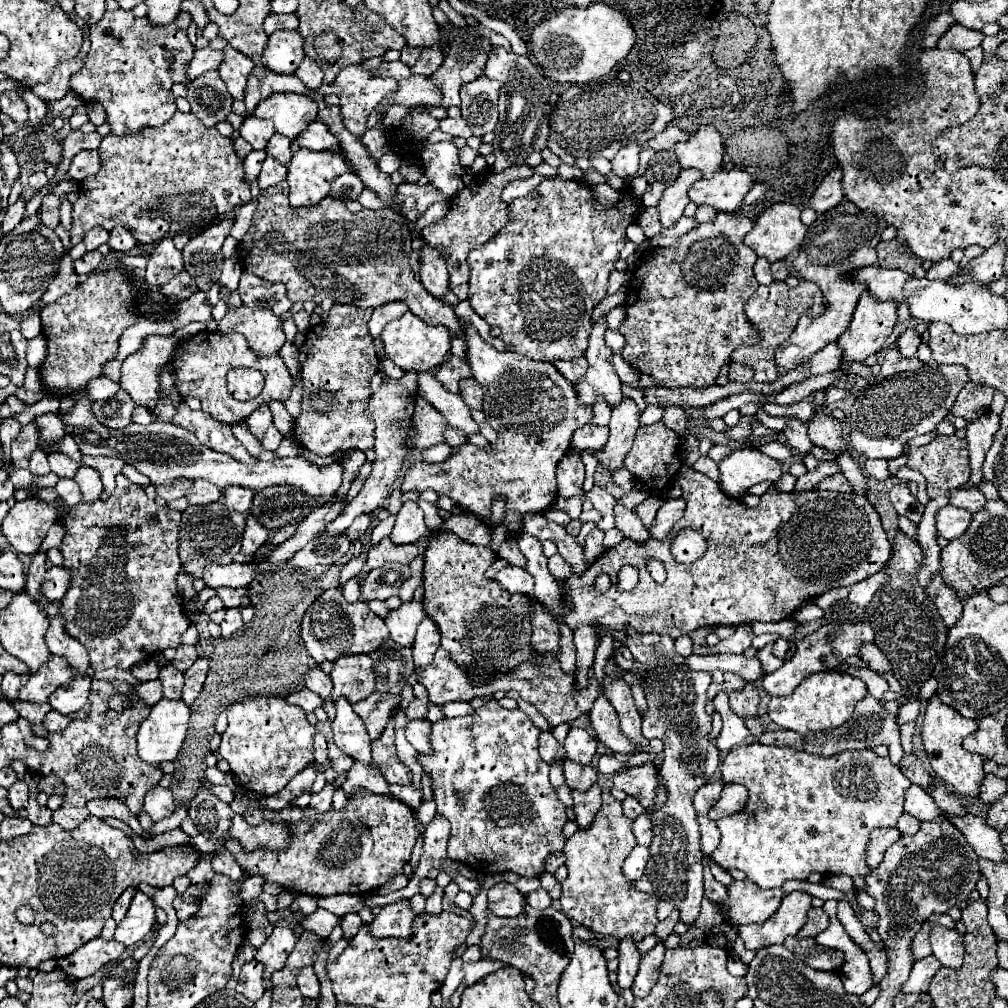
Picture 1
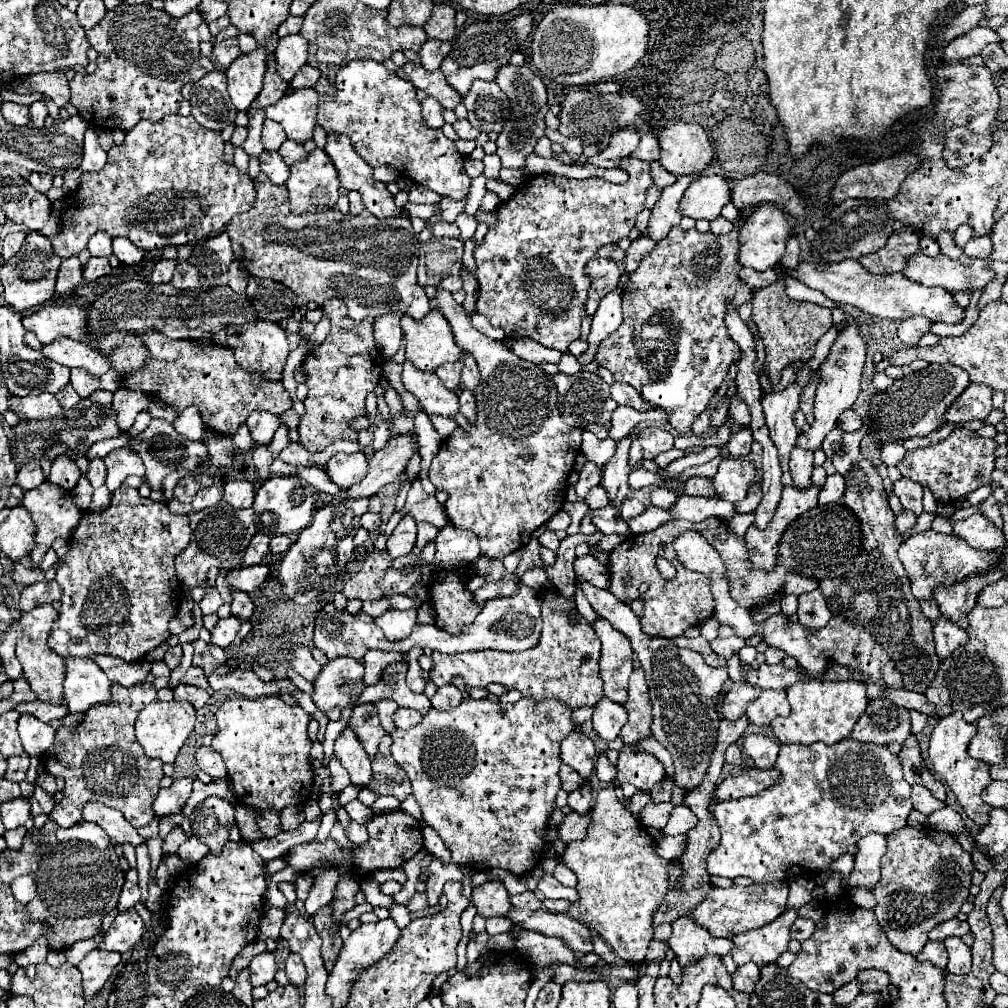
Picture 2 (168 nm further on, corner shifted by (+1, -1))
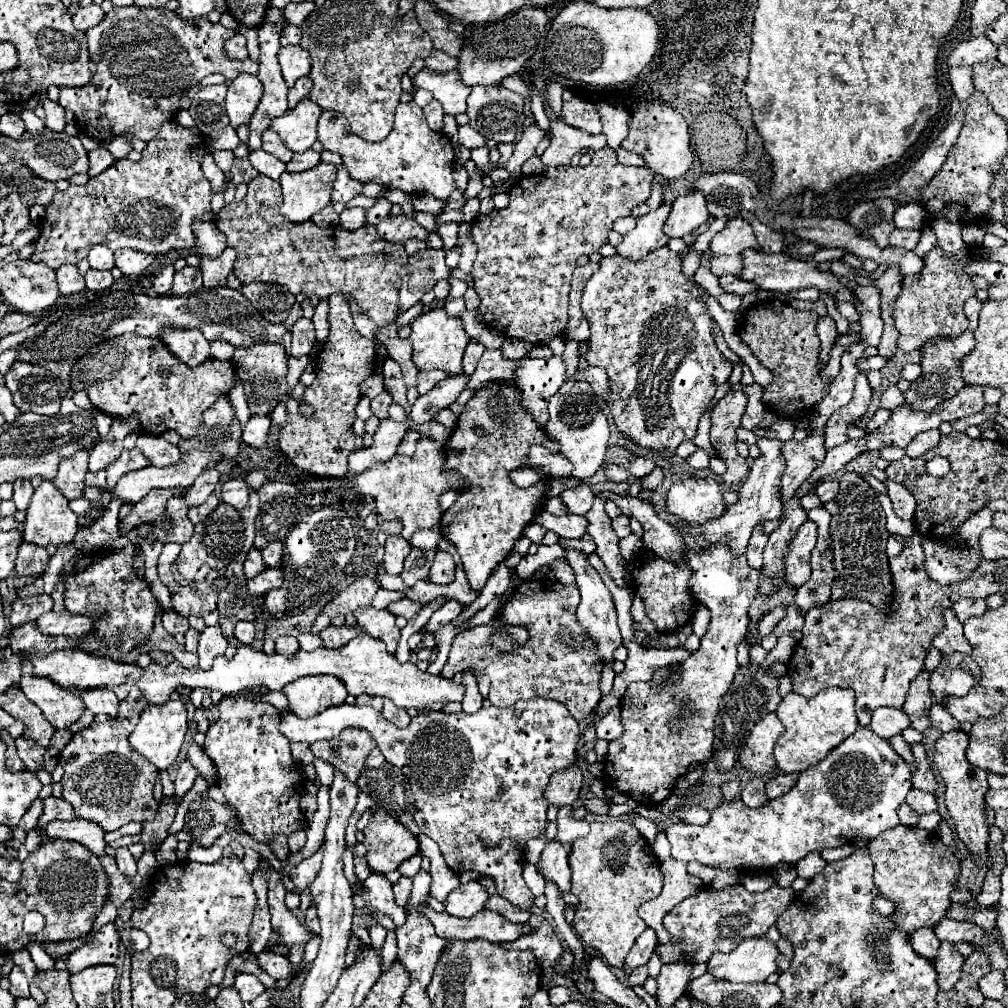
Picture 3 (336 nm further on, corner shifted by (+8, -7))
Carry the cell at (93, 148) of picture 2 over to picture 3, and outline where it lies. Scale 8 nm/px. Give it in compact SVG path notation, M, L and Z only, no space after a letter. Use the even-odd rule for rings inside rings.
M102 145L98 149L94 149L94 151L90 151L88 153L88 159L90 159L90 169L88 169L88 175L90 177L102 173L106 167L110 167L116 161Z

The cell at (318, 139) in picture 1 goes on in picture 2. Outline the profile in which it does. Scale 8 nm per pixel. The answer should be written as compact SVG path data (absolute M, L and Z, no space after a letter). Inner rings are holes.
M331 133L327 135L327 145L325 145L327 155L331 157L331 161L335 163L335 167L339 169L339 181L347 191L357 191L365 203L365 207L375 215L375 217L409 217L405 207L397 207L393 201L393 195L387 191L385 183L379 183L373 179L373 169L351 149L351 141L347 135L339 135L339 133Z

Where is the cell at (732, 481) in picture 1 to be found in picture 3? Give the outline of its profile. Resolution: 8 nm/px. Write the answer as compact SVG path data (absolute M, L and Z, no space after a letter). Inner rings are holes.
M688 477L676 481L666 497L666 507L676 521L700 525L726 511L722 487L714 477Z

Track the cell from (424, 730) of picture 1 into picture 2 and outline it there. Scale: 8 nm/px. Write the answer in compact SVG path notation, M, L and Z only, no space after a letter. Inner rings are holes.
M399 707L393 715L395 727L399 727L399 729L409 729L409 727L421 723L421 719L423 719L421 713L417 713L415 709L403 709L403 707Z

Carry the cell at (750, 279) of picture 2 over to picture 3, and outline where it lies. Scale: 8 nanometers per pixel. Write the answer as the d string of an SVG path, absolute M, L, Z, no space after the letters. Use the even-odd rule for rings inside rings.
M726 275L726 277L720 277L720 287L728 293L736 293L736 295L748 295L748 293L754 293L758 287L756 283L752 281L744 281L740 277L732 277L732 275Z

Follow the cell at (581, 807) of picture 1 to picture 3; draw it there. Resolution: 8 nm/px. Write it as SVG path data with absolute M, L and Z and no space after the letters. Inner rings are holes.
M552 839L546 843L538 863L538 871L546 879L552 879L558 885L560 893L570 891L570 869L568 869L570 851L572 843L562 843L558 839Z

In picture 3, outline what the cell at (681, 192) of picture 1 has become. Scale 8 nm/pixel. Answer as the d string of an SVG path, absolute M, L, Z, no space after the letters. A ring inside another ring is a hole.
M662 203L656 211L646 213L638 219L636 229L624 235L624 241L616 247L618 255L626 259L642 259L648 251L664 247L670 237L662 231L668 215L670 215L672 203Z

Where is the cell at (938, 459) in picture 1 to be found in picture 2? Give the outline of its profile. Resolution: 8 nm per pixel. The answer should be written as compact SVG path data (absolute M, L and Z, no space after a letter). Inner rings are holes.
M955 429L945 441L925 447L907 451L905 459L897 463L897 469L903 477L909 477L925 487L931 489L939 503L957 503L967 493L991 485L991 473L995 469L995 449L999 443L995 439L983 439L973 429Z

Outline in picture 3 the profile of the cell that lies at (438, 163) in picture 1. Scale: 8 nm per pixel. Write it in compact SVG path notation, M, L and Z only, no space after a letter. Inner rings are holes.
M400 103L396 107L394 129L390 135L380 143L370 143L352 133L344 115L336 111L322 111L318 119L318 141L324 145L326 151L340 153L348 173L354 179L378 181L390 189L402 189L404 193L430 193L440 201L448 201L450 193L456 189L452 169L454 169L454 147L450 139L442 133L434 133L422 109L414 103Z

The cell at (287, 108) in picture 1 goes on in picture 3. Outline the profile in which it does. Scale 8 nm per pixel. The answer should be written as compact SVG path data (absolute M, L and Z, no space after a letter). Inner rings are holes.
M304 97L294 109L288 109L284 115L272 119L270 129L274 129L284 145L292 151L306 151L316 141L316 123L322 109Z

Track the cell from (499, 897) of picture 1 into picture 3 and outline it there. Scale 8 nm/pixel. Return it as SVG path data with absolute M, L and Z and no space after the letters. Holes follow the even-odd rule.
M468 881L460 885L448 899L444 901L444 907L454 917L474 917L482 909L486 909L488 893L478 881Z

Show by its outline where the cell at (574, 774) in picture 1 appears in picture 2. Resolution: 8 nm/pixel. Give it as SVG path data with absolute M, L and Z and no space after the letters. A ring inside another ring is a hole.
M583 787L583 789L577 789L577 791L569 793L567 805L571 807L571 811L575 811L579 815L587 815L589 809L591 809L591 801L593 801L591 787Z

